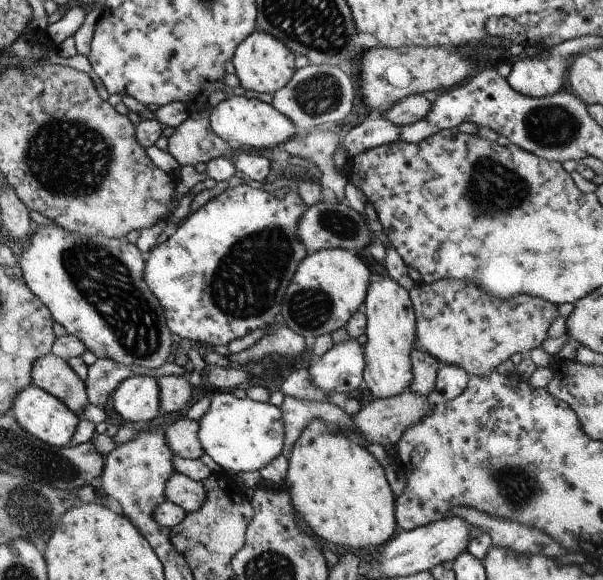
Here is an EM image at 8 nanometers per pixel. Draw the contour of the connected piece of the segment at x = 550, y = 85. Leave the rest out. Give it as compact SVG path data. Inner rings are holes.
M549 56L546 59L527 58L512 65L506 80L517 93L542 98L567 87L562 78L566 70L567 65L553 61Z

